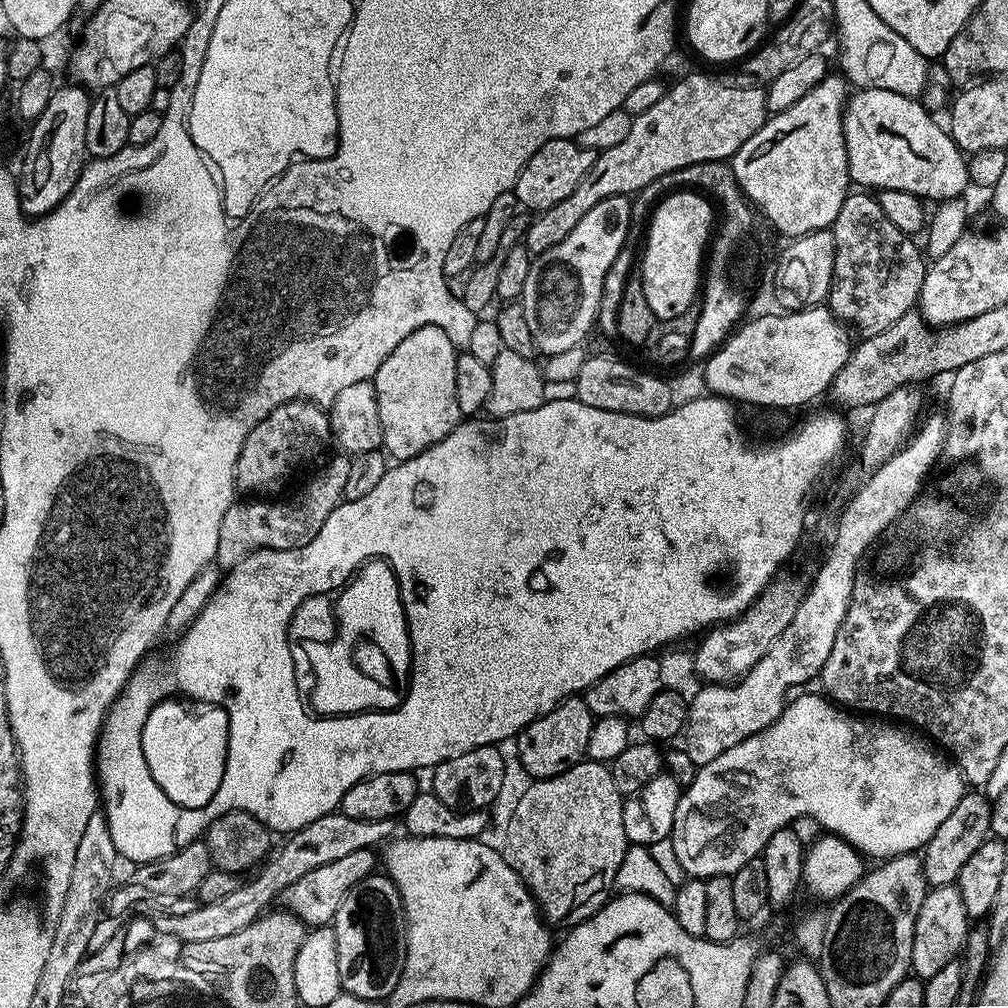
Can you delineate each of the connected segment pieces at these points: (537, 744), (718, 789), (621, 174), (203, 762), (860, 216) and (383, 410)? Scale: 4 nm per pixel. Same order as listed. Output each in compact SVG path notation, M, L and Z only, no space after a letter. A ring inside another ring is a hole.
M579 695L569 696L554 710L527 724L519 736L515 737L516 756L520 759L521 766L529 772L529 777L538 780L570 770L587 757L593 723L593 714L584 699Z
M800 694L796 698L797 700L792 698L785 703L780 717L766 730L738 742L738 746L730 746L730 750L726 750L724 756L714 758L714 762L699 765L695 769L696 777L681 791L678 810L674 810L674 826L670 837L682 869L687 872L689 877L732 876L733 873L741 870L742 866L746 866L748 862L763 853L766 842L770 842L770 838L779 828L791 826L799 816L814 818L814 822L818 822L825 833L841 836L847 844L853 844L857 852L868 858L871 856L891 858L916 854L930 842L930 838L934 838L934 830L938 830L938 826L942 826L942 822L946 822L946 818L950 818L954 806L958 806L958 802L964 797L966 783L959 768L947 755L939 756L934 750L936 748L919 731L908 726L901 726L896 722L889 722L884 718L869 718L864 714L853 714L851 711L837 706L824 694Z
M712 80L708 84L708 88L696 88L691 92L688 88L676 88L665 91L664 97L659 102L650 106L650 110L646 110L646 114L638 114L632 117L632 125L630 126L630 134L627 135L618 146L610 146L602 152L602 159L598 158L594 162L594 166L586 174L586 178L582 178L582 182L578 182L578 186L574 190L574 194L570 194L570 198L562 198L562 202L558 202L558 206L550 206L545 212L537 212L532 217L529 228L526 230L522 244L532 254L539 254L550 250L550 246L558 246L558 242L562 242L566 238L566 234L570 234L570 230L574 230L574 226L578 226L578 222L582 222L582 214L586 214L588 207L593 208L598 206L598 202L602 202L602 198L610 198L611 196L628 196L635 194L644 188L650 182L654 182L658 178L662 178L662 174L670 174L671 171L682 170L684 167L694 166L695 163L704 163L707 160L722 160L727 161L735 156L736 151L742 146L742 142L746 142L746 138L750 138L756 131L764 125L770 113L768 110L768 97L765 89L760 86L758 88L735 88L732 84L723 84L720 80Z
M192 706L187 712L184 708L157 707L150 714L146 714L146 722L142 726L142 750L146 750L146 766L152 768L152 784L156 785L161 796L178 802L184 810L193 814L205 813L214 804L212 798L218 793L214 788L220 782L222 774L222 760L224 760L224 746L226 746L226 726L228 714L224 718L222 706L203 706L206 715L198 718L198 707ZM212 724L214 734L213 746L203 744L196 731L208 728ZM189 728L192 732L187 732Z
M849 193L843 200L830 230L834 234L835 260L826 306L841 323L856 327L858 336L864 339L880 334L903 314L913 311L928 266L921 247L883 213L879 199L861 193Z
M427 324L398 346L378 366L374 377L383 451L393 461L409 460L442 442L461 423L458 394L454 394L454 366L458 350L438 326Z

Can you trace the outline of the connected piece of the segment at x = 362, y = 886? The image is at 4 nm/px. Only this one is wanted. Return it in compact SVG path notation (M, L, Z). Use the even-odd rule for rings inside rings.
M373 874L355 884L338 910L334 927L341 989L360 999L387 1001L394 986L398 986L398 978L402 978L408 945L404 903L395 882L386 874Z

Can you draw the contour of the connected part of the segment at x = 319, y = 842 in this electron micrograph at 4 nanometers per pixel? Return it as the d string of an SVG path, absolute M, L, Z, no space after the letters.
M341 812L323 815L299 831L291 833L282 848L275 849L257 869L250 878L253 879L250 882L243 881L238 890L234 890L229 897L208 904L198 904L194 910L179 916L161 912L153 917L154 932L157 935L172 935L184 944L190 941L206 942L236 934L252 924L271 905L269 903L275 897L281 897L301 876L319 866L334 862L335 859L341 859L344 855L354 854L356 850L377 847L376 844L382 841L385 843L395 835L394 825L393 819L356 819Z

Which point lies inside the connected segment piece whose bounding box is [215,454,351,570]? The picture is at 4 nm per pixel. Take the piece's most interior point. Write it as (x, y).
(247, 526)

